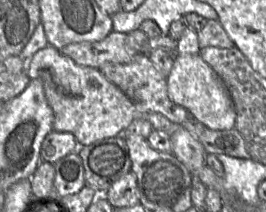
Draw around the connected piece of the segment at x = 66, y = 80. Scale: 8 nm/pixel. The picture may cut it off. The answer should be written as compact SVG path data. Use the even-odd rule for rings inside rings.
M48 45L38 50L25 61L30 79L42 81L45 97L54 113L53 130L72 133L80 145L87 146L105 138L122 135L135 119L149 121L154 130L168 136L181 125L160 113L139 110L97 68L78 65L53 46Z

